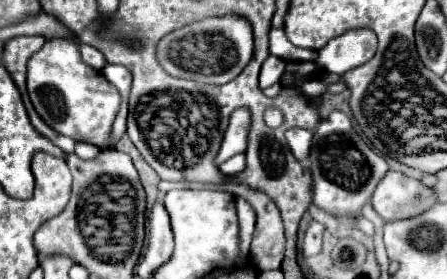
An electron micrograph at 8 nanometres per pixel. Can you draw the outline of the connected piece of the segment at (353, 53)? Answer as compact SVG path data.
M369 29L347 31L341 37L329 41L317 57L317 65L327 73L345 73L357 65L359 59L371 59L375 55L377 45L363 45L363 43L377 43L377 37Z

